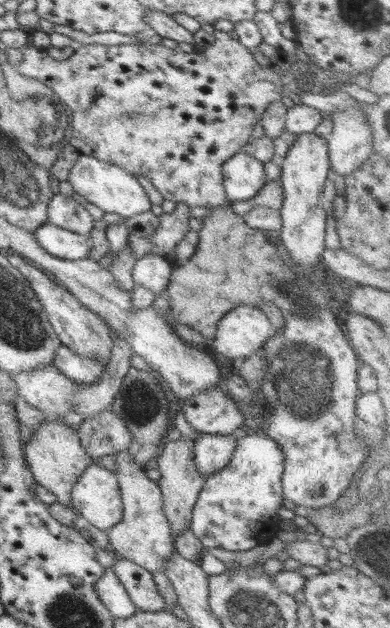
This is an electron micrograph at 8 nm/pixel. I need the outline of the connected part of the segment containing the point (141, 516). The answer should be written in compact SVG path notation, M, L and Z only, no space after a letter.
M117 452L113 456L123 510L120 522L106 533L109 542L117 556L129 559L151 573L163 572L163 563L177 550L164 514L162 492L158 483L147 477L144 467L136 463L128 452Z

